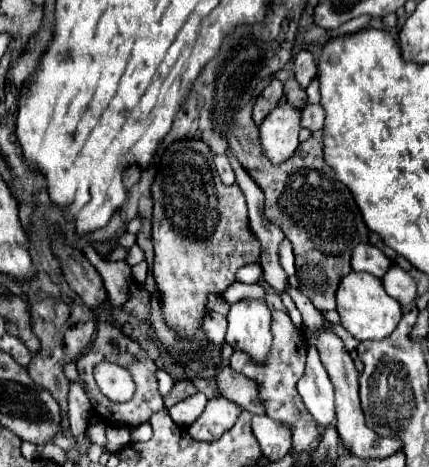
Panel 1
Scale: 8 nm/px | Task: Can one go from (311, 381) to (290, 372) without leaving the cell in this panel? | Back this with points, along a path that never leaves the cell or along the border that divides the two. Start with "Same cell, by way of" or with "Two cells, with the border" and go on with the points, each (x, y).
Two cells, with the border (308, 345), (305, 371), (298, 381), (297, 390), (306, 409), (316, 420), (321, 430)

